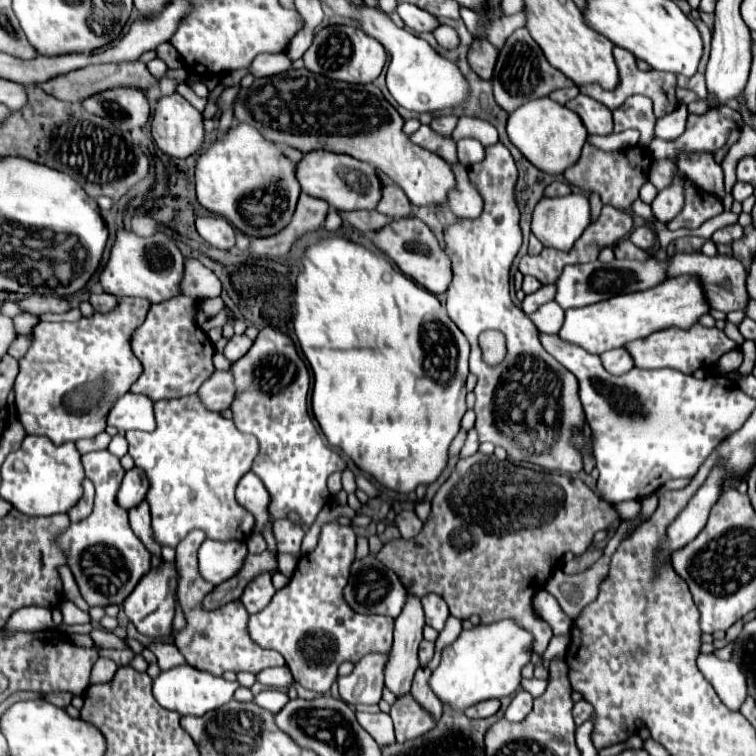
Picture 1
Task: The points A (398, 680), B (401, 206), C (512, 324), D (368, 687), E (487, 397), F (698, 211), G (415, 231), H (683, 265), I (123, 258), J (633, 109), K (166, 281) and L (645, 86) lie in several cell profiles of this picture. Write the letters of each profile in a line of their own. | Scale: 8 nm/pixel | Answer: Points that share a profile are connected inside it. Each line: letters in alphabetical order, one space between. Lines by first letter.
A
B
C E
D
F
G
H
I K
J
L

